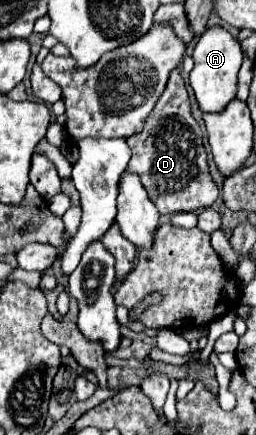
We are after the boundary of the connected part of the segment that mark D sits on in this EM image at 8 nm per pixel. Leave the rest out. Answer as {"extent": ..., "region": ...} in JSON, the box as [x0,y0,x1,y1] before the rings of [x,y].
{"extent":[127,68,219,214],"region":[[[177,68],[171,72],[167,88],[157,100],[155,110],[149,114],[145,128],[139,134],[127,138],[127,144],[133,150],[127,172],[137,174],[141,178],[159,214],[199,212],[203,208],[213,206],[213,202],[219,198],[219,188],[211,180],[207,168],[203,134],[199,124],[191,116],[189,96]]]}

